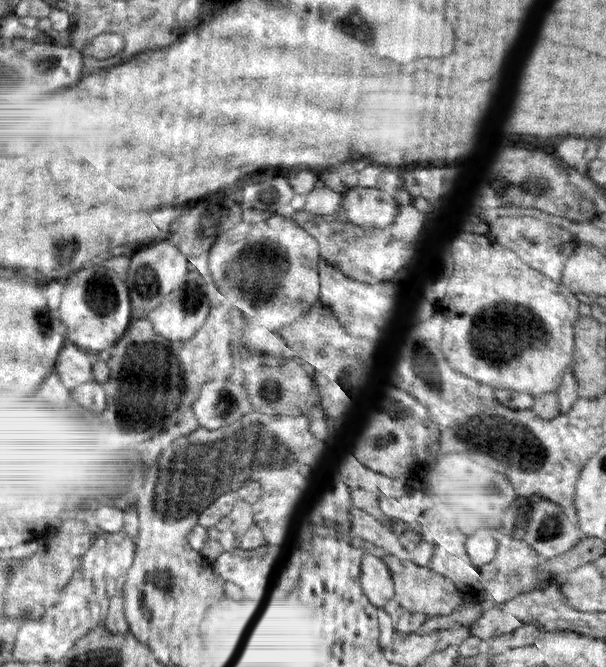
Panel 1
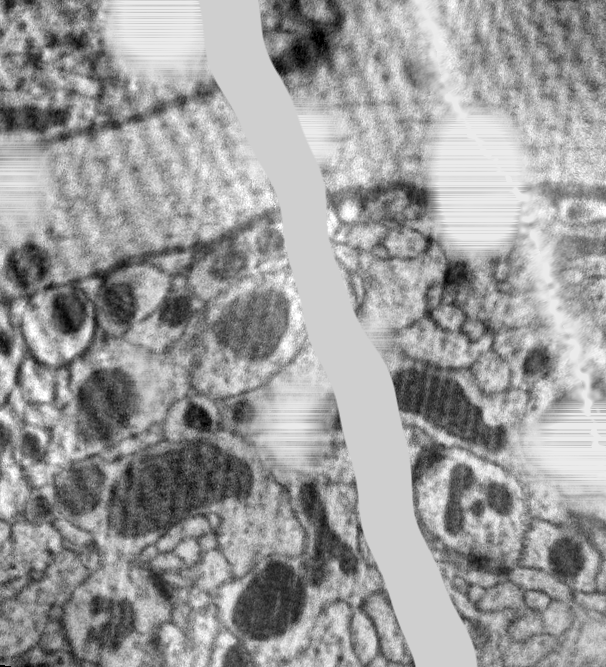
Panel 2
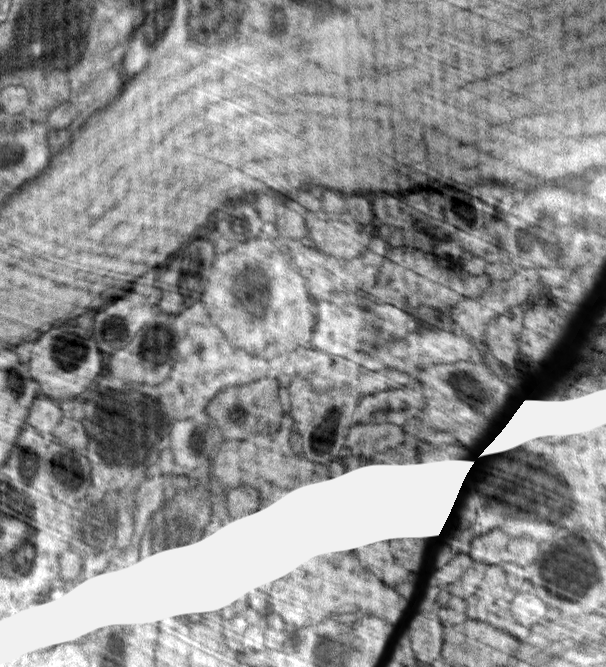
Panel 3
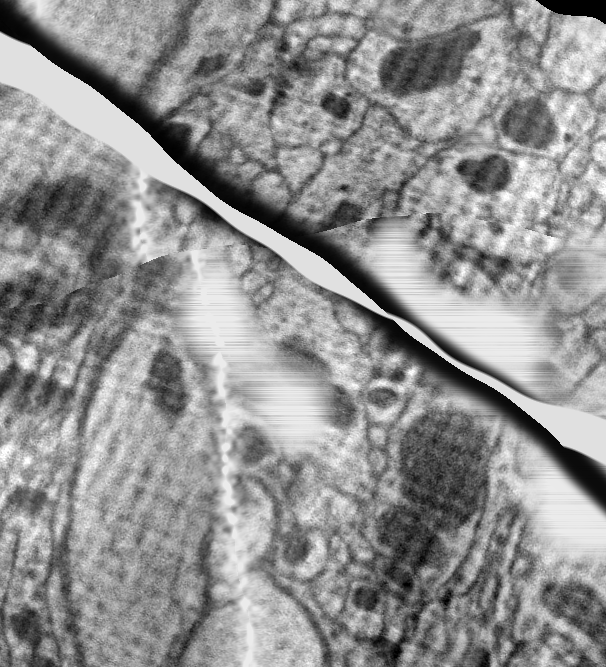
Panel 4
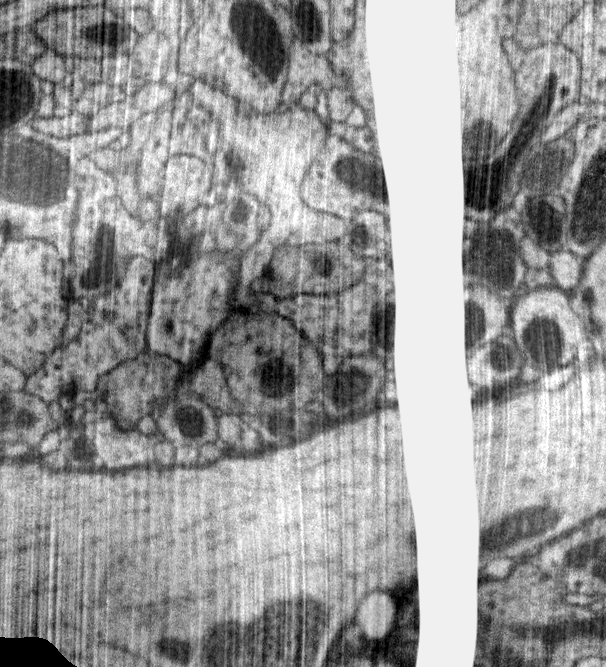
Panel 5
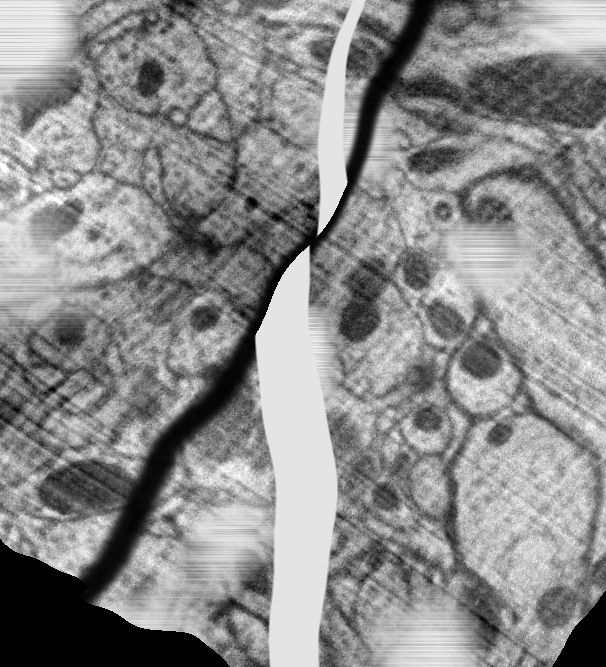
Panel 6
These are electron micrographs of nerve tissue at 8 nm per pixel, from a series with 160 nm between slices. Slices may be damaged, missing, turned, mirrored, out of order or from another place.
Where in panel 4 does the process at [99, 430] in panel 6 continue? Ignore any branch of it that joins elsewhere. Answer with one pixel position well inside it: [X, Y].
[427, 498]

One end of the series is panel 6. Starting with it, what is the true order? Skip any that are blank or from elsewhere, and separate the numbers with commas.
6, 4, 2, 1, 3, 5

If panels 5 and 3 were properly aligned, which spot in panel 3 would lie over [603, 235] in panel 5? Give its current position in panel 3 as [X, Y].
[6, 460]

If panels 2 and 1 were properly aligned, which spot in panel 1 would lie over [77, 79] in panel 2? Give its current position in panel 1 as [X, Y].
[60, 35]

